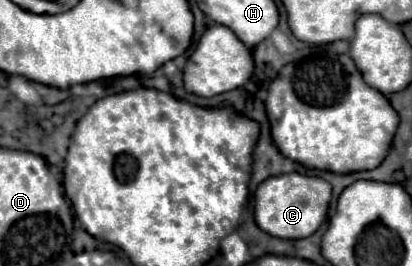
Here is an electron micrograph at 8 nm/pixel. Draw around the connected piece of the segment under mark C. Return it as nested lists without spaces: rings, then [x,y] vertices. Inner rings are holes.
[[[300,173],[276,175],[262,181],[256,189],[256,223],[262,231],[280,239],[304,239],[310,237],[326,219],[330,203],[330,183],[320,177],[308,177]]]

